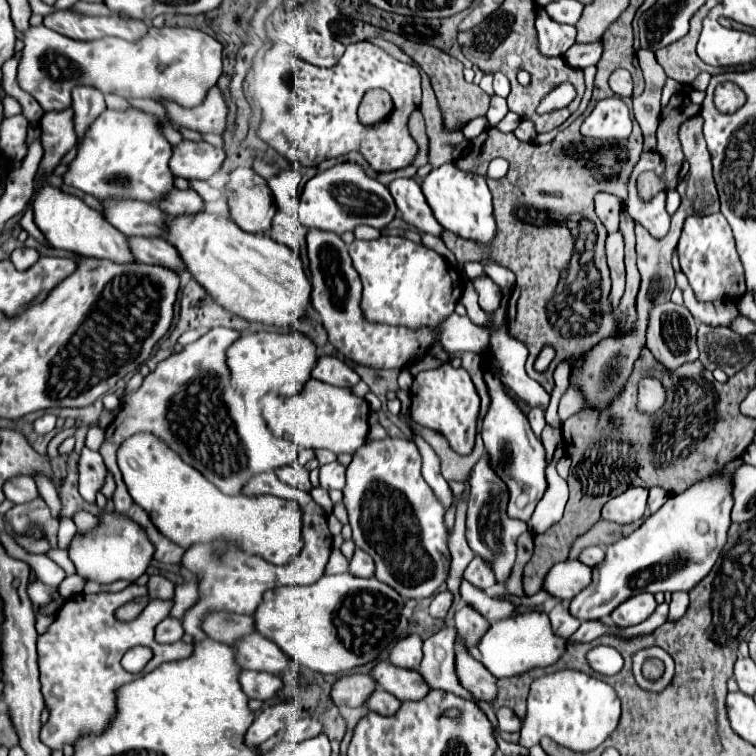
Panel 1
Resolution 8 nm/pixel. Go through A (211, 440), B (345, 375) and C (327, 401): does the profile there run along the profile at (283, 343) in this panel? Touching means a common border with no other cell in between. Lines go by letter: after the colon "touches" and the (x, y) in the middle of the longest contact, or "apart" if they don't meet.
A: touches (234, 384)
B: touches (314, 366)
C: touches (279, 393)

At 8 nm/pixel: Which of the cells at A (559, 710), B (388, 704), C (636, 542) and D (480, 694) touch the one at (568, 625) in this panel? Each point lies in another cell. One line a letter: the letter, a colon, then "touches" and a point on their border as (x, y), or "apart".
A: apart
B: apart
C: touches (572, 614)
D: apart

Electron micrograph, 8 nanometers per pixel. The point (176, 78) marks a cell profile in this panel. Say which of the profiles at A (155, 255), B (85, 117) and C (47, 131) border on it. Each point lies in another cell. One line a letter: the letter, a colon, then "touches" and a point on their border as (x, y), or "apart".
A: apart
B: touches (88, 85)
C: touches (57, 109)

